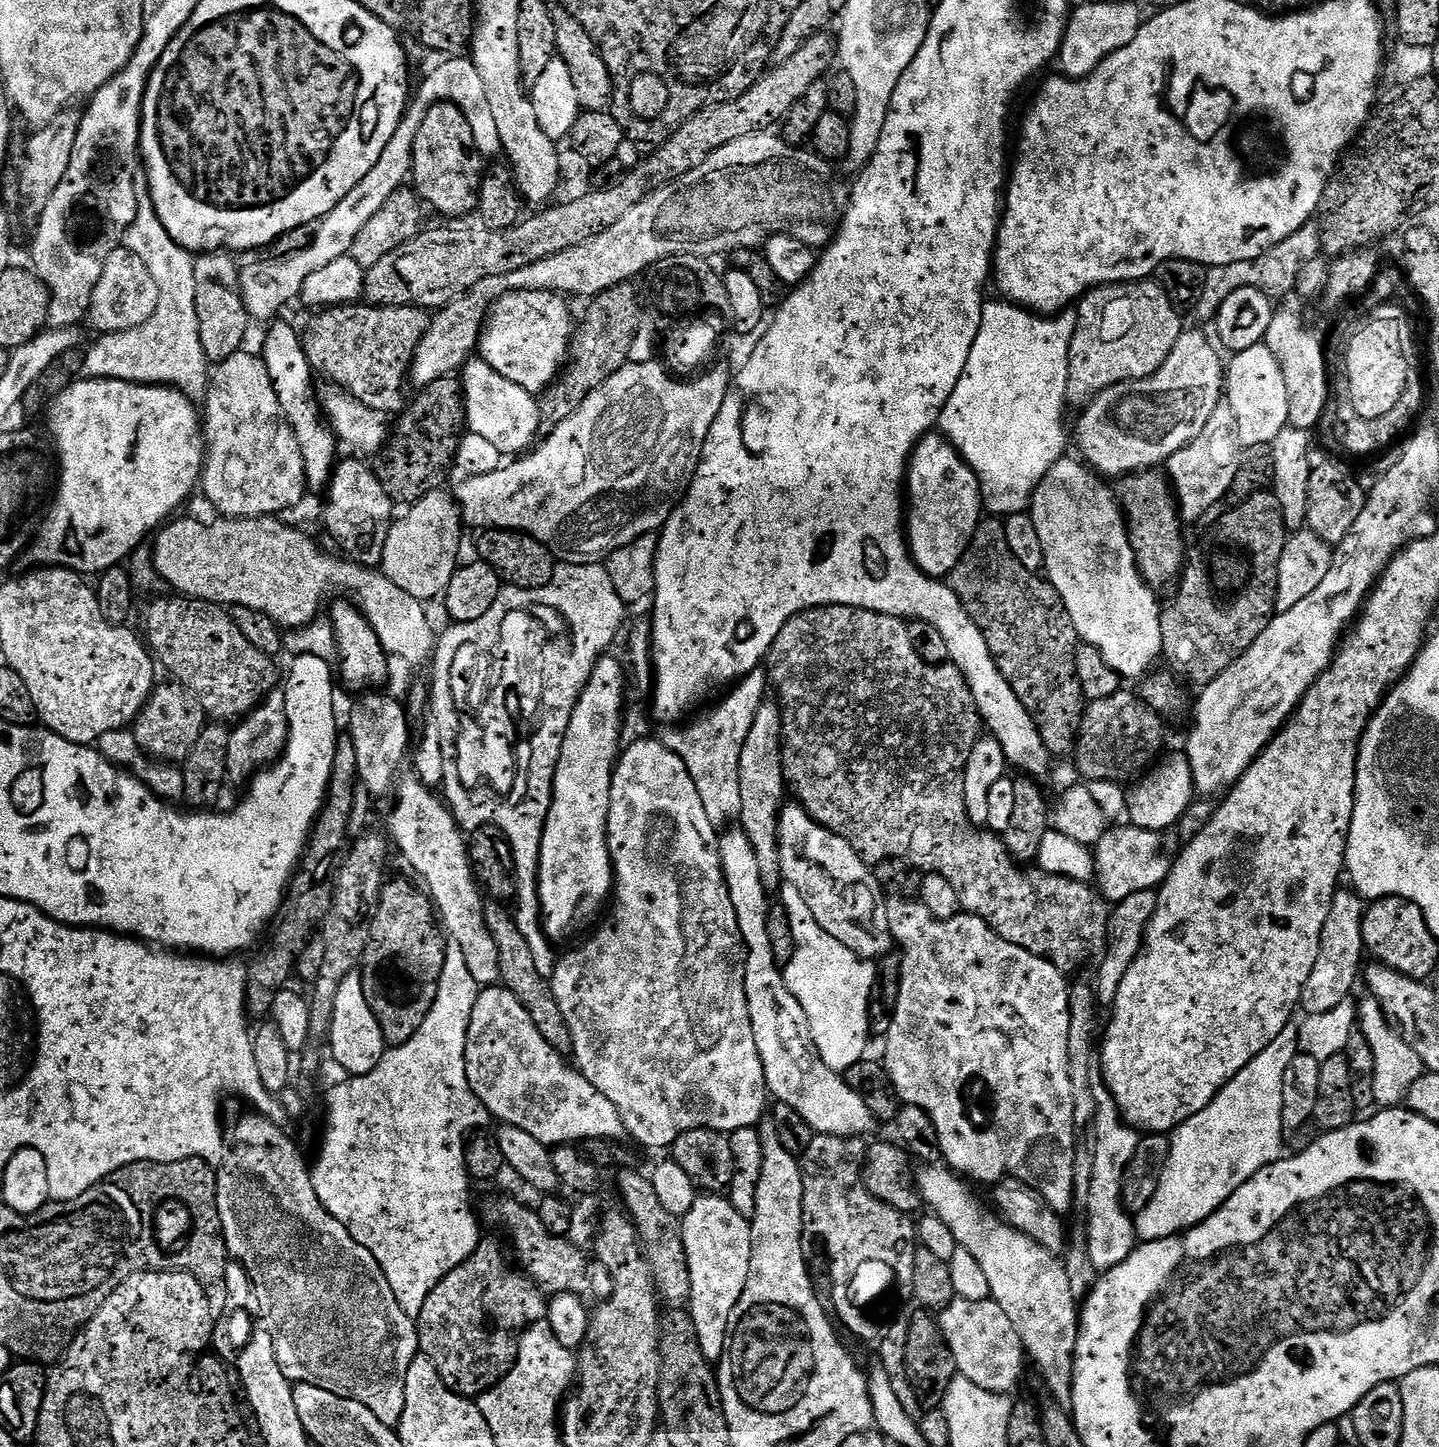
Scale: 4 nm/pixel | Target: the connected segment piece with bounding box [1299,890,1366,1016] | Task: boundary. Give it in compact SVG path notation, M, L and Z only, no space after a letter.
M1337 891L1332 899L1330 914L1326 914L1326 926L1322 926L1322 938L1318 946L1318 962L1312 964L1310 978L1306 978L1306 986L1300 991L1299 1007L1307 1015L1326 1014L1326 1010L1334 1010L1338 1002L1349 999L1353 995L1352 987L1362 972L1360 954L1364 952L1362 938L1362 921L1364 920L1365 901L1355 891Z

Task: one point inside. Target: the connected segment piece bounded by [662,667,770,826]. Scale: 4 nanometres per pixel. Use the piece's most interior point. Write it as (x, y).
(711, 746)

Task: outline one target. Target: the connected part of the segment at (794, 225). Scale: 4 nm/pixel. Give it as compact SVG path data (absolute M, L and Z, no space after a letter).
M768 130L755 132L752 136L738 138L714 150L714 154L710 154L702 166L690 170L690 174L682 174L682 178L671 180L661 188L655 188L650 195L642 198L642 202L638 202L638 206L634 206L634 210L627 212L626 218L614 222L610 230L602 230L598 238L590 238L582 242L582 246L567 248L550 258L542 258L534 262L534 266L514 270L514 274L478 282L478 286L470 289L465 296L450 302L431 317L428 332L412 359L411 383L416 383L415 387L421 389L430 386L430 382L438 378L459 373L479 349L493 306L508 292L554 292L568 298L591 298L620 284L635 281L635 276L643 277L662 258L682 254L717 258L723 252L731 254L739 248L759 249L771 236L778 235L798 238L798 242L806 242L813 250L827 248L835 240L840 221L844 219L844 211L848 208L849 185L844 185L840 181L841 173L836 173L832 169L835 167L816 152L804 146L789 144L779 135L776 137L772 134Z

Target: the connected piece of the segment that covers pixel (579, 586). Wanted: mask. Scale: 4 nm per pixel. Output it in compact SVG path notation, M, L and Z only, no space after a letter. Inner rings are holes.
M603 563L598 564L564 564L557 567L552 574L552 580L541 588L516 588L508 586L500 593L501 602L508 602L508 606L518 606L524 600L540 600L558 606L574 626L580 626L580 644L576 644L576 660L582 668L582 676L587 680L594 670L601 656L609 651L608 648L616 640L620 627L624 624L626 605L618 596L610 580L610 574Z

